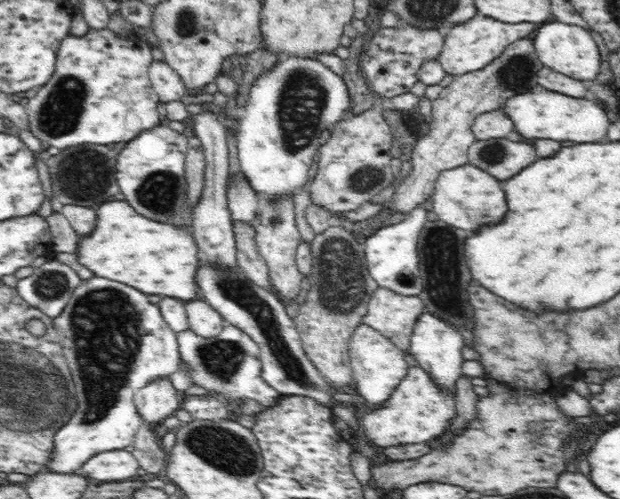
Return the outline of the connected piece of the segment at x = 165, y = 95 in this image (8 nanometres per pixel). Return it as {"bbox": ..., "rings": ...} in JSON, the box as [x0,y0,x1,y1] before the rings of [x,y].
{"bbox":[148,59,187,104],"rings":[[[153,59],[149,65],[148,75],[159,101],[166,104],[173,100],[181,100],[183,96],[187,95],[181,75],[177,74],[173,67],[167,64],[167,61]]]}

